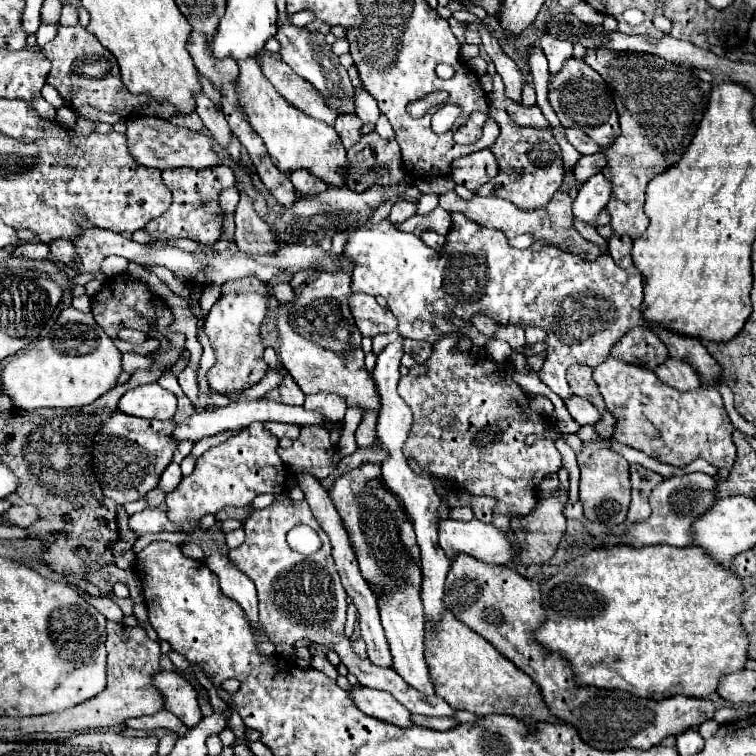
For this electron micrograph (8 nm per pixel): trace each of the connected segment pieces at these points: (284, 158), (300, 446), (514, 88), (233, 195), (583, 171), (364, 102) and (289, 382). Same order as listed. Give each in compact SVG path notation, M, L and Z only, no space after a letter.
M254 57L240 59L240 79L238 79L238 99L248 115L250 125L254 131L262 137L262 141L268 147L268 153L274 161L274 165L280 171L296 171L296 169L308 169L318 179L324 179L324 183L342 187L344 185L344 169L346 169L346 149L334 131L334 127L326 125L324 121L312 119L306 113L292 107L274 87L268 83L268 79L262 75L260 65Z
M306 425L300 429L300 437L290 449L278 447L277 453L294 473L308 471L316 479L324 479L336 471L332 465L334 455L330 432L322 425Z
M480 25L480 37L482 37L482 47L486 49L488 57L494 61L496 65L496 71L498 75L502 77L504 85L506 85L506 95L520 103L520 97L522 97L522 83L524 83L524 77L518 69L518 65L500 49L500 43L498 39L492 35L492 31L488 31L484 25Z
M234 187L226 189L224 193L220 193L220 207L222 207L224 213L234 213L238 201L240 201L240 195L238 195L238 191Z
M600 147L598 153L592 153L592 155L582 155L578 159L578 163L574 165L574 177L578 181L578 187L588 181L594 173L600 173L600 169L606 165L606 157L604 157L604 151L608 147Z
M360 89L354 93L354 105L356 105L356 115L364 121L364 123L376 123L378 117L380 117L380 109L376 105L376 101L370 97L368 91Z
M282 373L282 383L280 383L280 395L282 395L282 403L286 405L302 405L304 403L304 393L300 391L300 387L294 383L294 379L286 373Z

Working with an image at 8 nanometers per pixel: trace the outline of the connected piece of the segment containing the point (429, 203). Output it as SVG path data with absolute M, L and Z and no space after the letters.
M424 195L420 201L418 201L418 215L422 215L422 211L424 213L432 213L432 209L434 207L438 207L438 195Z

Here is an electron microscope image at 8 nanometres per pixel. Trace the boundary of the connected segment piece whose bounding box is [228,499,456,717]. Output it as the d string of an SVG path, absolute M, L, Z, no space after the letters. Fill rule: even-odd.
M276 501L266 509L258 509L250 515L250 519L244 523L246 531L246 541L238 547L232 549L228 557L254 581L258 589L258 611L260 611L260 623L266 627L266 633L270 639L280 645L294 645L298 639L308 639L312 643L320 645L330 645L334 651L340 655L342 663L348 667L350 673L356 675L360 685L374 687L388 691L398 699L410 713L420 713L420 715L436 715L436 717L450 717L456 713L444 699L438 695L424 697L416 693L400 675L392 669L386 667L376 667L368 659L356 657L352 651L350 639L344 635L344 623L346 623L346 591L340 583L338 571L334 567L332 559L332 545L328 541L328 535L322 531L322 527L316 523L310 507L306 501ZM294 525L310 525L322 539L322 547L314 555L300 555L292 551L286 543L286 533Z

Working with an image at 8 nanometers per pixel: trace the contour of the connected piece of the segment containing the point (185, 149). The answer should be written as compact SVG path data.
M134 117L132 131L126 131L128 137L128 151L132 153L134 161L144 167L154 169L176 169L176 167L190 167L190 169L206 169L218 165L218 157L212 151L212 143L208 135L182 129L172 125L166 119L158 117Z

